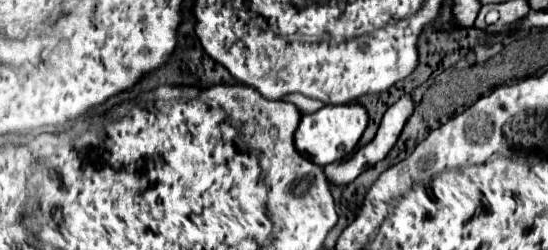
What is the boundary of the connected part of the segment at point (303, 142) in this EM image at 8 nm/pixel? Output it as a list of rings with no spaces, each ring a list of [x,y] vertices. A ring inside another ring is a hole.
[[[345,104],[345,106],[323,106],[313,114],[305,114],[297,128],[297,148],[305,152],[315,164],[327,166],[351,154],[365,132],[369,122],[367,108],[361,104]]]

